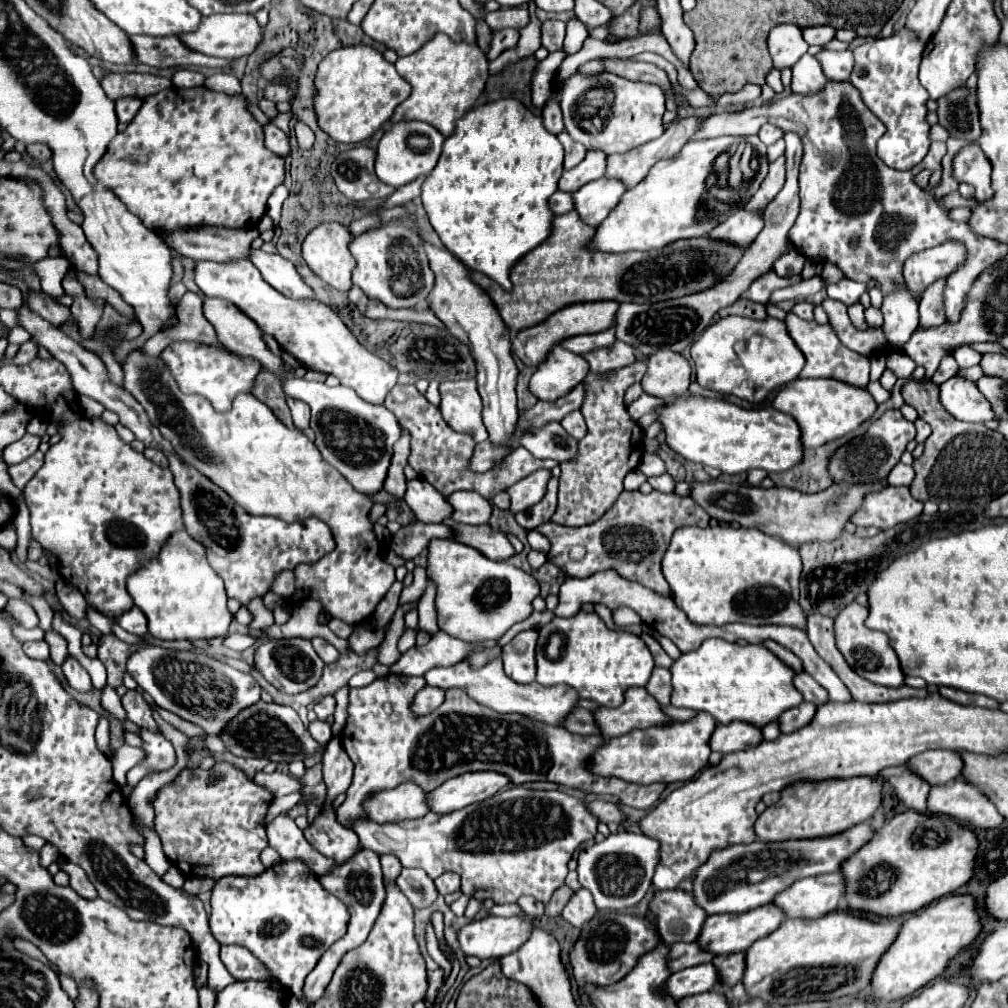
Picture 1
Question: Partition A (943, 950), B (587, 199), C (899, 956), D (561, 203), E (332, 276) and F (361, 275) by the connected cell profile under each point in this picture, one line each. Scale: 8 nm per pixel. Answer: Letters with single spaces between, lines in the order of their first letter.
A C
B
D
E
F

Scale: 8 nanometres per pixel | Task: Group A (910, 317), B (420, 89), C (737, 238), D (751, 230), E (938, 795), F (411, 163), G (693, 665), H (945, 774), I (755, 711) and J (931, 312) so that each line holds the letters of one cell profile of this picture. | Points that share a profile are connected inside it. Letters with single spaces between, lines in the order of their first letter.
A
B
C D
E
F
G I
H
J

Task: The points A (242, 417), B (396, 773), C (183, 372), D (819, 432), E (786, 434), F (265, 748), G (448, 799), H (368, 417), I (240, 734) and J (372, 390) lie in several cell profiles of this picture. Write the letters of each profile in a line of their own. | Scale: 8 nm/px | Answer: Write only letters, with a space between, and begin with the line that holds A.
A
B
C
D
E
F I
G
H
J

